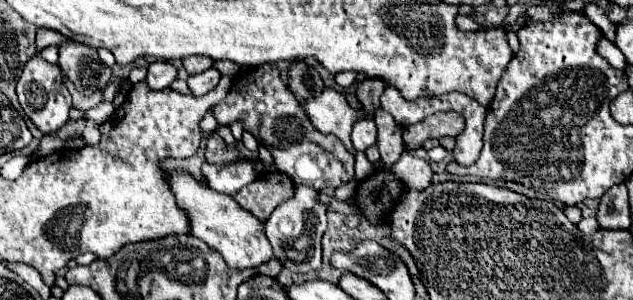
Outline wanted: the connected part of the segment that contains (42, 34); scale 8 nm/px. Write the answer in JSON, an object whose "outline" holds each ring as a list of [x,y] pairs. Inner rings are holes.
{"outline":[[[38,28],[36,34],[36,46],[38,50],[46,48],[46,46],[62,46],[62,42],[68,42],[68,38],[56,30],[48,30],[48,28]]]}

